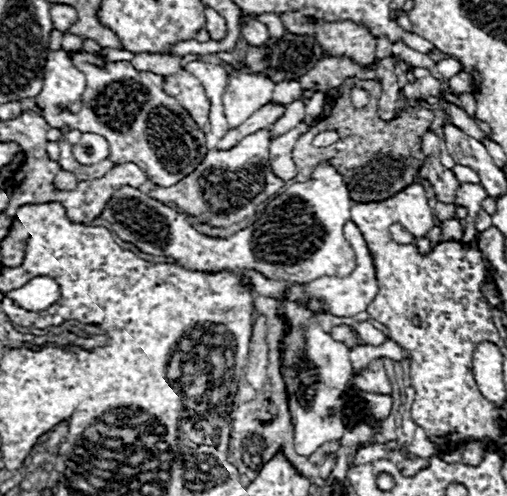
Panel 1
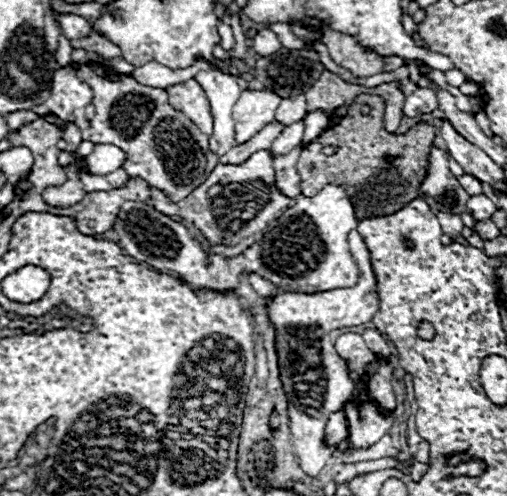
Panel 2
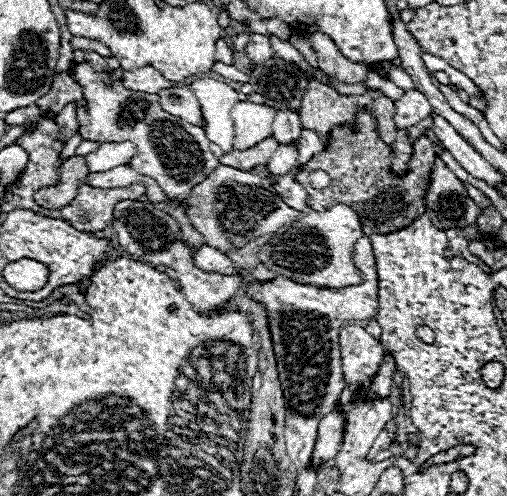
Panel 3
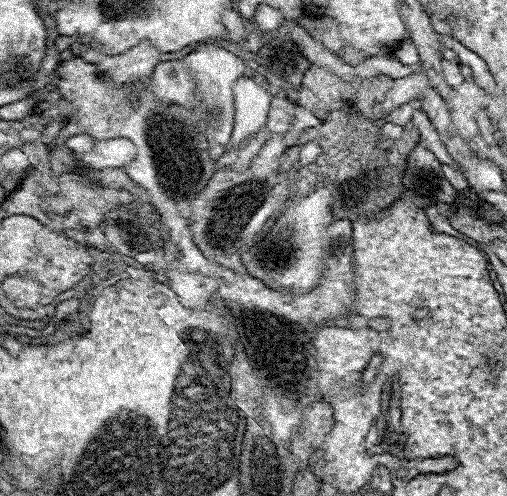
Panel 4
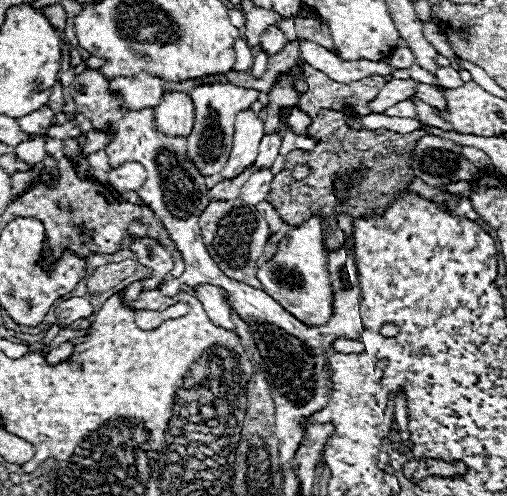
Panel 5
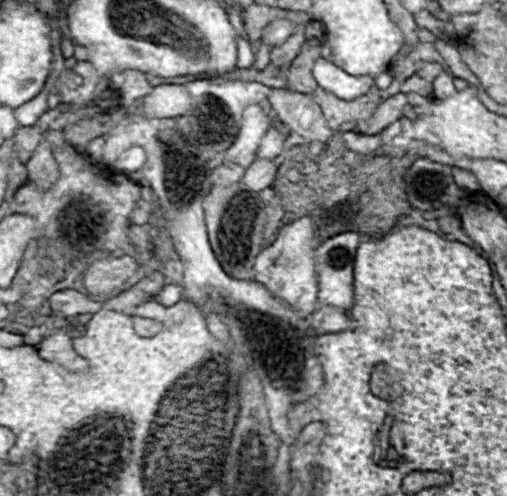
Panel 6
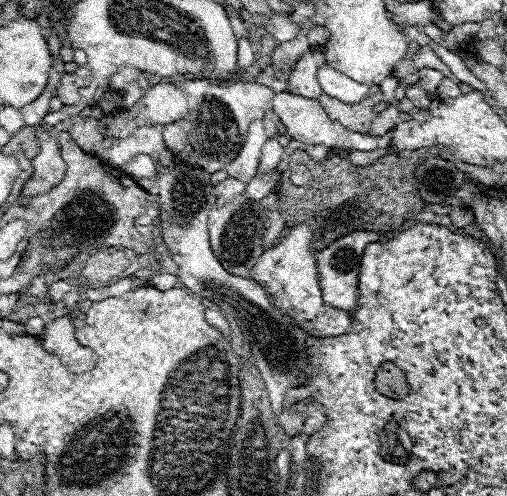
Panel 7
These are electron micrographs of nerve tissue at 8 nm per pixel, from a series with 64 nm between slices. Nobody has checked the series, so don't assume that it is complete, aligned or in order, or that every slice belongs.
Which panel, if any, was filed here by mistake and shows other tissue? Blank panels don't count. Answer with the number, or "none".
none

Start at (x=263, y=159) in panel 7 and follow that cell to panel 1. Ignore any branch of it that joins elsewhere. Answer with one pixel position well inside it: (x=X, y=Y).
(x=285, y=93)

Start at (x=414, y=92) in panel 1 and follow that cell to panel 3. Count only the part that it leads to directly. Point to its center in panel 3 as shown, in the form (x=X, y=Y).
(x=416, y=106)

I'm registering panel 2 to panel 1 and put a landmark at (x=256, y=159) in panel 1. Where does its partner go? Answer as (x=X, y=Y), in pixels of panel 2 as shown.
(x=265, y=170)

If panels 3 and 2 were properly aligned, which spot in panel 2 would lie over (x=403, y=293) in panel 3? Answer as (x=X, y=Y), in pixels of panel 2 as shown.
(x=398, y=286)

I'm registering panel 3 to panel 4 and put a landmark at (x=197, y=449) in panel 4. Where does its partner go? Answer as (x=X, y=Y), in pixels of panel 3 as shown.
(x=199, y=453)

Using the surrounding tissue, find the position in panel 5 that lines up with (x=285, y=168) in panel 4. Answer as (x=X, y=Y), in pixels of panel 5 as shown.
(x=275, y=193)

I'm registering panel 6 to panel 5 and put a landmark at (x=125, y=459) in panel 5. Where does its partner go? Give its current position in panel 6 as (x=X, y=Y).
(x=108, y=447)

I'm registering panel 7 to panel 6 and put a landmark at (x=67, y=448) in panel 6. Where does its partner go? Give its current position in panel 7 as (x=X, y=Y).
(x=74, y=444)

